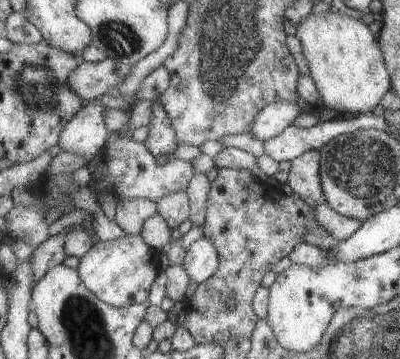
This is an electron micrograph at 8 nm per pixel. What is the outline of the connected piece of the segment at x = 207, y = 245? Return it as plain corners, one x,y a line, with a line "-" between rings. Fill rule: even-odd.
202,235
186,250
182,264
190,278
200,285
217,272
220,265
220,254
215,243

